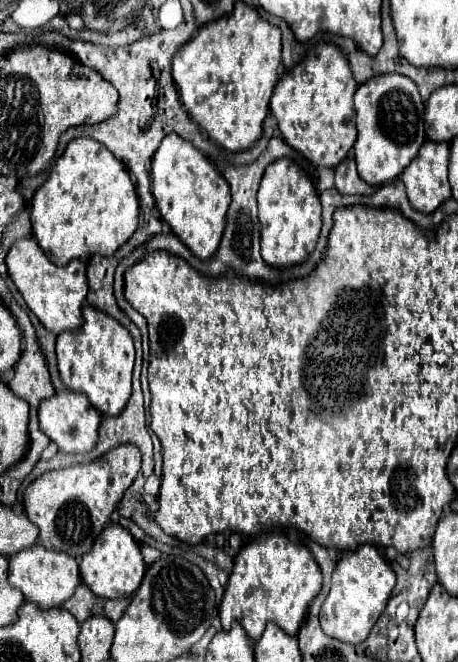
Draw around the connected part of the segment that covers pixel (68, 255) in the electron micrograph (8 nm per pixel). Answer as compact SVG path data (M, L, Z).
M80 137L68 143L64 155L54 163L50 177L36 191L32 199L32 235L42 247L42 251L56 265L66 265L72 259L92 257L92 255L114 255L138 227L138 195L136 187L124 169L124 165L112 157L112 153L98 141L90 137Z

